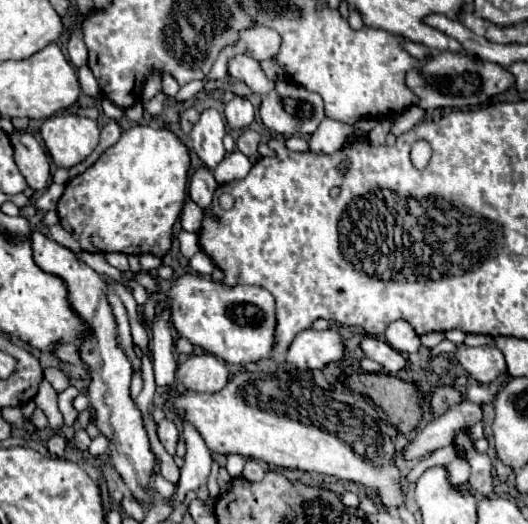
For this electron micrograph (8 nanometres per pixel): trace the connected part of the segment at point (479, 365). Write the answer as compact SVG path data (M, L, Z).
M494 341L488 345L482 345L482 347L460 345L456 351L456 359L468 371L468 375L474 377L482 385L492 383L506 369L504 355L494 345Z

